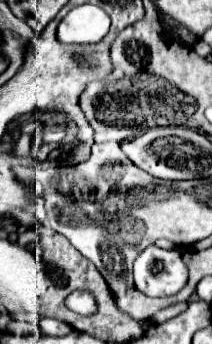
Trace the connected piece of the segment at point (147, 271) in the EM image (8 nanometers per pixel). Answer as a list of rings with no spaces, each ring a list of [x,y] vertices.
[[[146,247],[134,261],[136,289],[150,297],[166,297],[180,291],[188,281],[188,269],[178,249]]]

